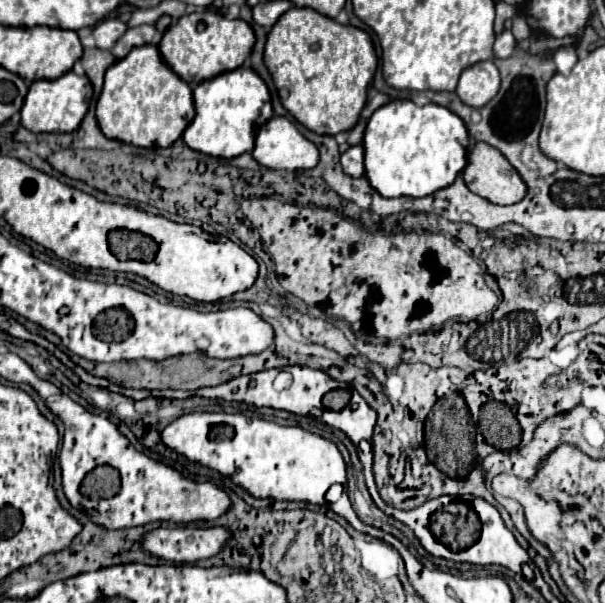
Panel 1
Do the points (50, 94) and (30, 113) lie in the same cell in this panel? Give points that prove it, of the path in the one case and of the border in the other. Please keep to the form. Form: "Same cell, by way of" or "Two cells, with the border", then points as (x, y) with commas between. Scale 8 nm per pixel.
Same cell, by way of (40, 100), (34, 110)

